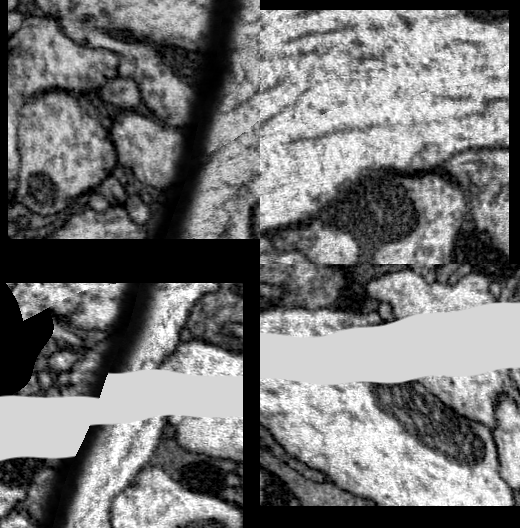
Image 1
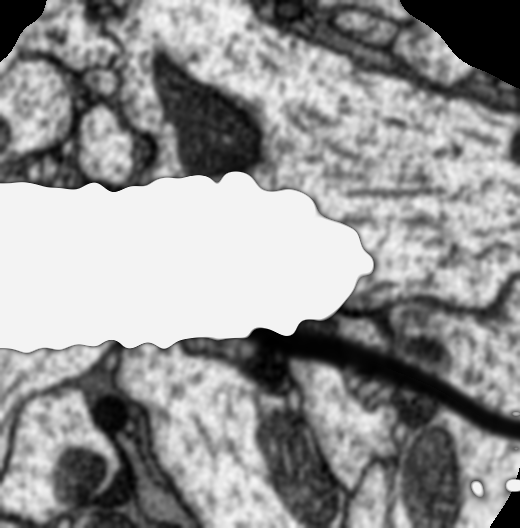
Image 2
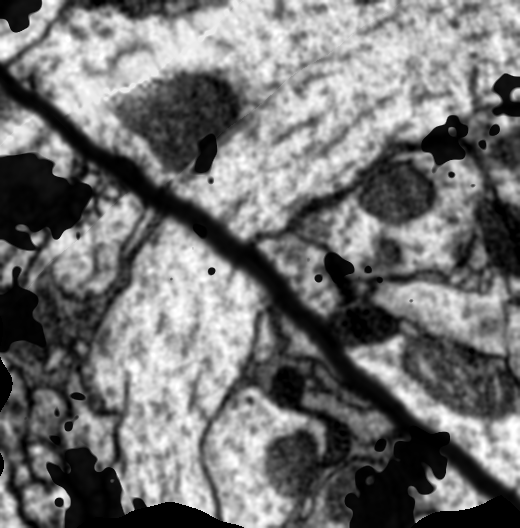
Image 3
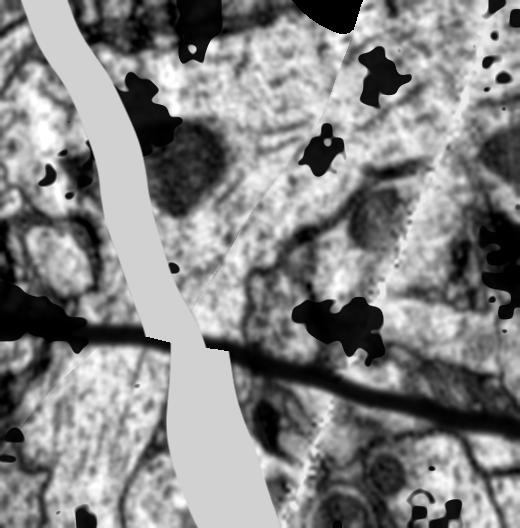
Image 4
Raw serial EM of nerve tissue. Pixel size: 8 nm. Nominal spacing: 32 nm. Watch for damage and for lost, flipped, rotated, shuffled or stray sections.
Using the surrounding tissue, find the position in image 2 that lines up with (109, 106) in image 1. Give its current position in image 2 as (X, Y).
(87, 88)

